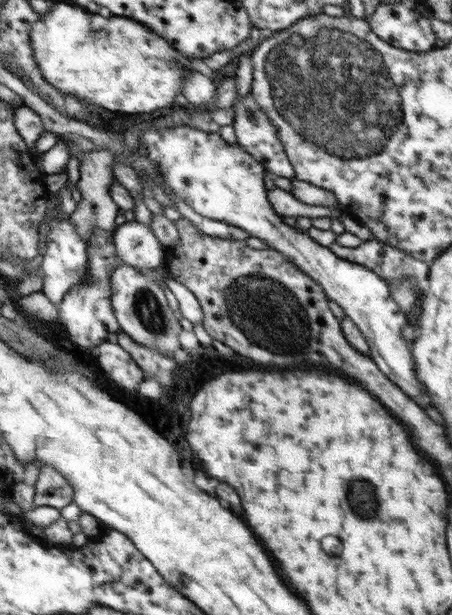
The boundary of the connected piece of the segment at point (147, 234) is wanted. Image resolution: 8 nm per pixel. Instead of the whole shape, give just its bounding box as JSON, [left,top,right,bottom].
[114,220,169,269]

